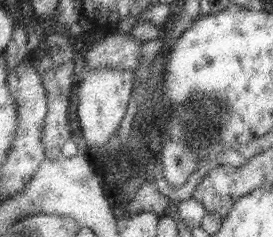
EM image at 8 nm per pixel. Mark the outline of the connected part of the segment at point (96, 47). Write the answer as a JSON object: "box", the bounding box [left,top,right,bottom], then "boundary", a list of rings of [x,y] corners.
{"box":[86,33,142,70],"boundary":[[[132,33],[98,38],[86,53],[86,69],[94,70],[100,66],[136,69],[141,61],[142,42],[138,41]]]}

